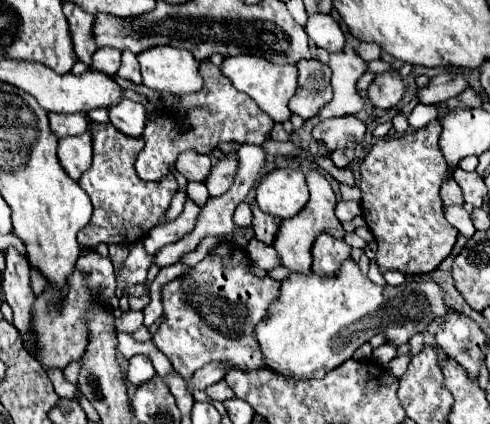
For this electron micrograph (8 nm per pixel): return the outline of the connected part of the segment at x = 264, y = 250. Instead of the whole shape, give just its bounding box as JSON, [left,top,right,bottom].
[249,238,281,270]

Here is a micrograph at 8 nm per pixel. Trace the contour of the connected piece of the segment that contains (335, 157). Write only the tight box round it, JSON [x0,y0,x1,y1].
[331,148,353,168]

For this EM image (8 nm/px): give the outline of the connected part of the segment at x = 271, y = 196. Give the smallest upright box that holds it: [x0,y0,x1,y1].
[257,168,309,220]

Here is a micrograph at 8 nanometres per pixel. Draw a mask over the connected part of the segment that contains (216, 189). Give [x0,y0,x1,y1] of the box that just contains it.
[205,150,237,196]

